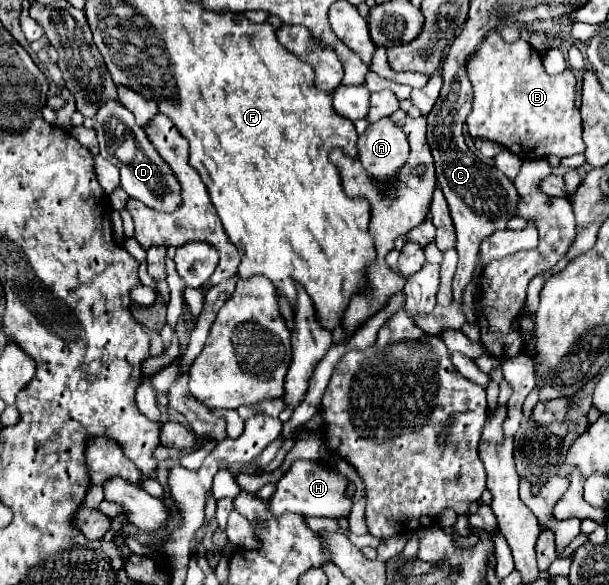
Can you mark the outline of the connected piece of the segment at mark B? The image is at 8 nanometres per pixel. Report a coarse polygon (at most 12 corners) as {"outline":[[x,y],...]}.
{"outline":[[491,32],[467,72],[473,138],[585,152],[577,80]]}

